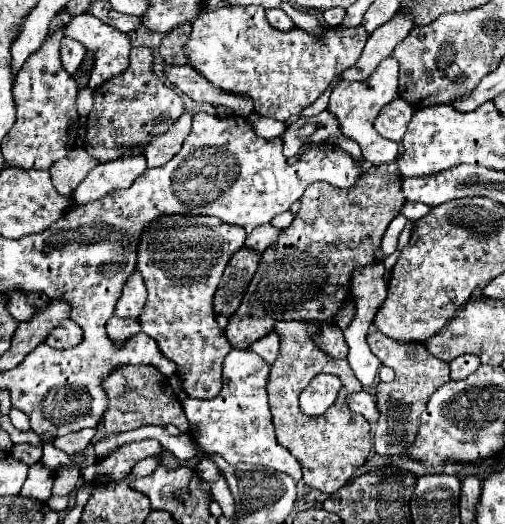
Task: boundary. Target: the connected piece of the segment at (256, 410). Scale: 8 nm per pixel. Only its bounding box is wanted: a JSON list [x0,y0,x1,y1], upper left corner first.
[183,349,301,479]

